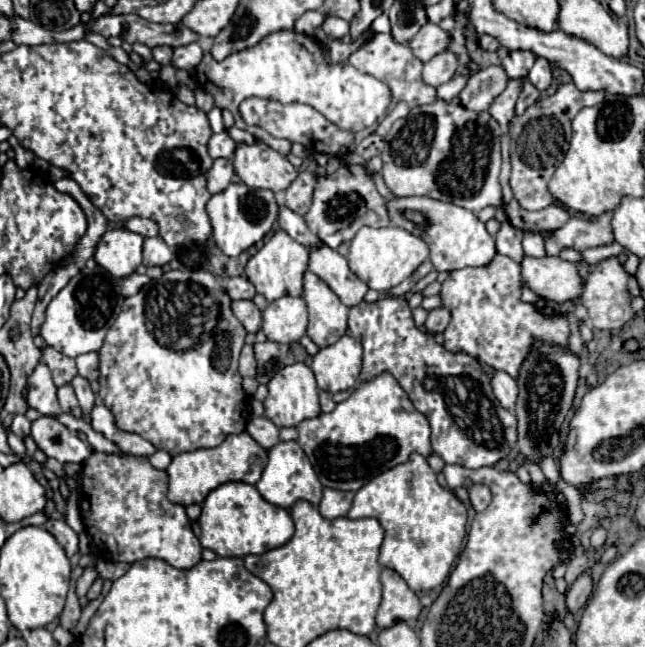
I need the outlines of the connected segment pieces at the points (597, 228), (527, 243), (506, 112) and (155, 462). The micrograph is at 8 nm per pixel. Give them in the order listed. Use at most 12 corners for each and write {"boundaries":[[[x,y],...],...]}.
{"boundaries":[[[611,211],[573,217],[553,231],[547,255],[611,245]],[[525,232],[524,255],[546,256],[542,234]],[[511,79],[491,103],[489,113],[501,127],[513,119],[521,81]],[[155,451],[149,457],[157,469],[167,469],[171,455],[167,451]]]}

